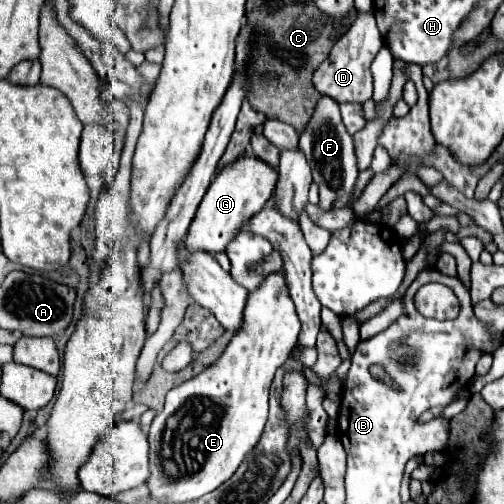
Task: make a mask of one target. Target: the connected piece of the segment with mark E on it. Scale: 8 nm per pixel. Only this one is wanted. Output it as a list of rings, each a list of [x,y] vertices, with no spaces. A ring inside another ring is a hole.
[[[270,274],[268,282],[260,286],[256,294],[250,292],[248,306],[244,310],[244,330],[236,334],[220,358],[202,370],[192,380],[172,388],[166,394],[166,404],[160,414],[156,414],[150,426],[150,478],[148,488],[152,498],[160,502],[188,502],[216,490],[224,484],[236,468],[242,464],[244,456],[258,444],[268,418],[268,390],[274,372],[290,358],[292,348],[298,344],[302,322],[296,314],[294,302],[288,294],[284,274]]]

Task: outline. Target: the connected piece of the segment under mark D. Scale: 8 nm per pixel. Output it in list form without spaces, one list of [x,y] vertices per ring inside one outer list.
[[[358,14],[356,22],[348,28],[348,32],[334,44],[330,56],[326,62],[320,64],[320,68],[314,74],[314,86],[324,96],[334,98],[336,102],[356,102],[364,104],[368,98],[372,98],[372,74],[370,64],[378,50],[384,46],[380,32],[376,28],[374,14]]]

